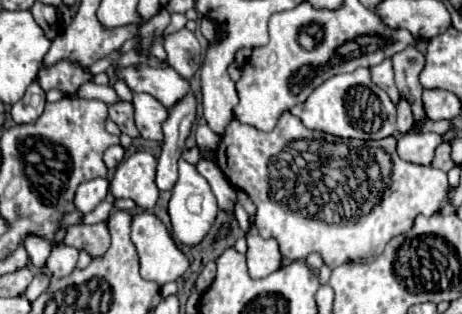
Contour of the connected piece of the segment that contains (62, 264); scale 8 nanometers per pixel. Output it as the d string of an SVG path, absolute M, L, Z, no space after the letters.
M57 244L57 246L53 246L45 266L47 266L47 270L51 272L53 278L63 278L63 276L69 276L75 270L77 256L79 256L77 248L71 248L71 246L65 246L65 244Z

